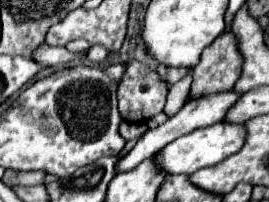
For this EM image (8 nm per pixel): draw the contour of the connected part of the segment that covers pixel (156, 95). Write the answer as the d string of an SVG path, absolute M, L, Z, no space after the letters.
M128 60L118 84L118 110L126 122L144 124L162 112L168 96L166 80L138 60Z

